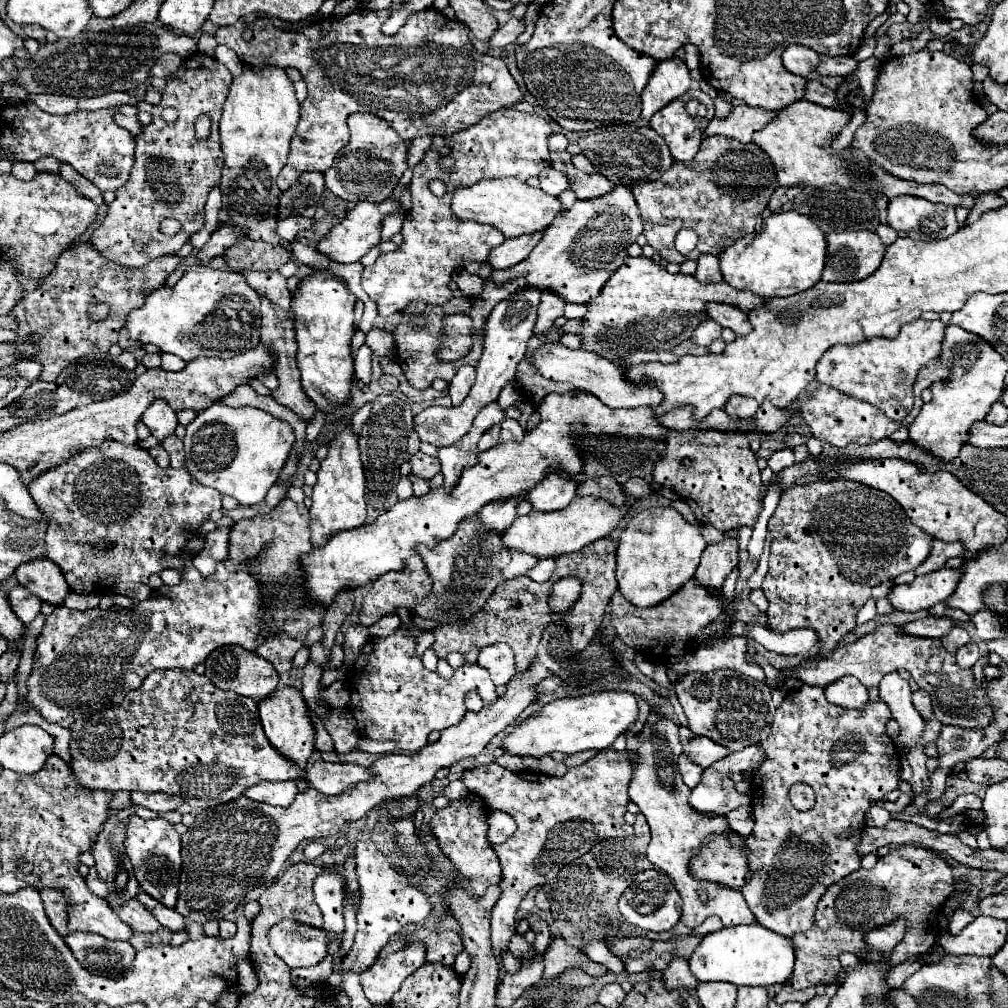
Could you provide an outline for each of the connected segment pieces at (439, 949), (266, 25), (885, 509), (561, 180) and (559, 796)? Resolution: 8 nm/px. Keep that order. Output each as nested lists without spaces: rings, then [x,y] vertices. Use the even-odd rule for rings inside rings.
[[[417,927],[413,933],[399,937],[403,945],[421,941],[425,945],[425,963],[443,963],[454,967],[457,953],[463,951],[463,937],[457,931],[435,931],[427,927]]]
[[[389,9],[383,11],[353,11],[345,17],[327,17],[323,21],[311,23],[299,31],[283,31],[271,25],[269,19],[257,17],[251,23],[253,39],[245,41],[245,21],[239,19],[235,25],[217,27],[215,41],[231,47],[237,57],[247,65],[263,65],[271,63],[277,67],[295,67],[303,73],[307,83],[307,98],[300,104],[300,119],[297,125],[291,151],[287,157],[287,165],[281,169],[277,177],[277,185],[281,191],[289,189],[297,175],[303,171],[319,171],[325,173],[331,165],[335,155],[347,145],[347,117],[357,111],[369,111],[387,123],[399,133],[401,139],[407,143],[413,137],[421,135],[453,135],[473,123],[479,123],[485,115],[509,107],[521,101],[521,91],[511,77],[507,65],[499,57],[481,55],[469,41],[467,29],[461,21],[445,19],[435,9],[419,11],[411,15],[407,23],[399,29],[397,35],[387,37],[381,33],[383,21],[389,17]]]
[[[815,481],[797,485],[781,495],[779,505],[769,519],[771,555],[769,571],[761,585],[769,609],[767,619],[773,633],[785,633],[797,627],[809,627],[817,633],[819,647],[833,651],[857,625],[857,613],[871,597],[871,589],[883,581],[893,581],[905,571],[913,571],[929,555],[931,535],[915,527],[901,505],[879,489],[853,481]]]
[[[545,167],[545,171],[541,171],[541,175],[539,175],[539,181],[541,181],[541,189],[547,195],[559,195],[561,191],[569,189],[569,183],[567,183],[565,175],[555,171],[553,167]]]
[[[615,749],[599,751],[587,763],[583,763],[579,767],[571,767],[563,777],[551,777],[551,775],[545,775],[539,771],[537,773],[531,773],[531,771],[513,773],[513,771],[503,769],[497,763],[489,763],[489,765],[481,765],[481,767],[463,771],[461,781],[465,783],[465,787],[469,791],[481,795],[485,799],[485,803],[489,805],[489,809],[505,811],[517,821],[517,833],[511,839],[507,839],[505,843],[495,847],[495,853],[503,867],[503,877],[499,883],[501,897],[499,897],[497,905],[493,907],[493,915],[491,915],[491,943],[493,943],[493,953],[497,959],[501,959],[503,953],[509,951],[511,937],[515,935],[515,911],[517,911],[523,895],[529,889],[549,883],[563,865],[581,857],[583,853],[593,849],[599,841],[613,839],[613,837],[627,837],[633,833],[633,827],[625,823],[623,813],[627,811],[625,805],[629,803],[627,789],[629,789],[633,773],[635,773],[635,759],[637,759],[637,755],[631,751],[615,751]]]

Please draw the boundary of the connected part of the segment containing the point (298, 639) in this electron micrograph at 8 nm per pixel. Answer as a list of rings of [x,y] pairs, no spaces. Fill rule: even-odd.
[[[283,497],[281,503],[265,515],[257,515],[251,519],[237,521],[233,525],[233,535],[229,539],[229,567],[231,571],[237,569],[243,561],[257,557],[257,561],[251,565],[251,571],[259,575],[261,583],[265,585],[265,603],[269,603],[269,619],[281,627],[281,621],[285,625],[285,635],[273,635],[273,639],[265,639],[261,647],[257,647],[257,655],[273,663],[273,667],[283,673],[291,669],[293,655],[303,647],[303,639],[307,635],[307,629],[317,627],[323,621],[325,609],[323,607],[301,607],[301,591],[297,591],[297,557],[303,553],[309,553],[313,549],[311,545],[311,527],[309,527],[309,509],[303,503],[295,503],[289,497]],[[263,545],[269,545],[267,549],[261,549]]]

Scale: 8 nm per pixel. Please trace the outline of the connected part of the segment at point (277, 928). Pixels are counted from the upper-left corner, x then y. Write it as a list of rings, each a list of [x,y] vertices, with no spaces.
[[[281,919],[269,929],[271,949],[293,969],[321,963],[329,949],[329,933],[299,921]]]

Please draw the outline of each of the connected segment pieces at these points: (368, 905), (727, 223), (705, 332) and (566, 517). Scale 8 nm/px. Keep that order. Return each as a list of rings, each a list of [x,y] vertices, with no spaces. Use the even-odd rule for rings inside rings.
[[[367,823],[363,833],[359,833],[357,845],[355,845],[357,879],[359,879],[359,893],[361,893],[359,911],[357,911],[359,929],[357,929],[351,951],[341,961],[341,971],[331,973],[327,979],[327,987],[331,991],[341,991],[341,979],[343,979],[345,971],[353,971],[353,973],[367,971],[379,957],[379,951],[389,943],[389,937],[397,935],[401,931],[401,927],[405,927],[407,923],[423,923],[433,911],[433,905],[427,899],[427,895],[423,891],[419,891],[417,887],[409,885],[405,875],[397,873],[387,863],[385,855],[369,839],[369,831],[371,831],[371,823]]]
[[[719,135],[703,139],[693,163],[683,165],[675,161],[659,181],[631,187],[641,211],[647,243],[669,263],[683,263],[685,259],[695,261],[703,253],[721,255],[721,251],[737,239],[755,233],[755,217],[767,207],[775,189],[777,179],[773,163],[755,143],[743,145]],[[685,227],[699,235],[697,247],[687,257],[673,249],[677,231]]]
[[[705,319],[691,335],[691,341],[695,345],[703,345],[703,347],[709,347],[717,337],[721,337],[721,325],[715,323],[713,319]]]
[[[575,497],[565,509],[553,513],[537,513],[531,511],[525,517],[517,517],[513,525],[501,535],[503,547],[509,551],[519,551],[533,555],[537,559],[559,557],[573,553],[601,537],[607,537],[619,523],[619,519],[627,513],[627,509],[617,509],[611,503],[593,499],[593,497]]]

